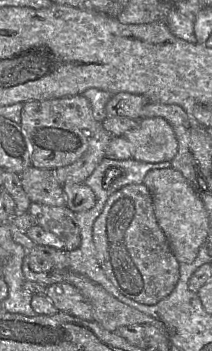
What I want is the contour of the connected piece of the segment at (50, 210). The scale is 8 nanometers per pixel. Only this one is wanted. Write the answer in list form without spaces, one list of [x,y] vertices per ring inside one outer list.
[[[31,203],[28,212],[34,216],[38,225],[59,237],[70,252],[81,245],[81,232],[76,214],[66,206],[55,207]]]

